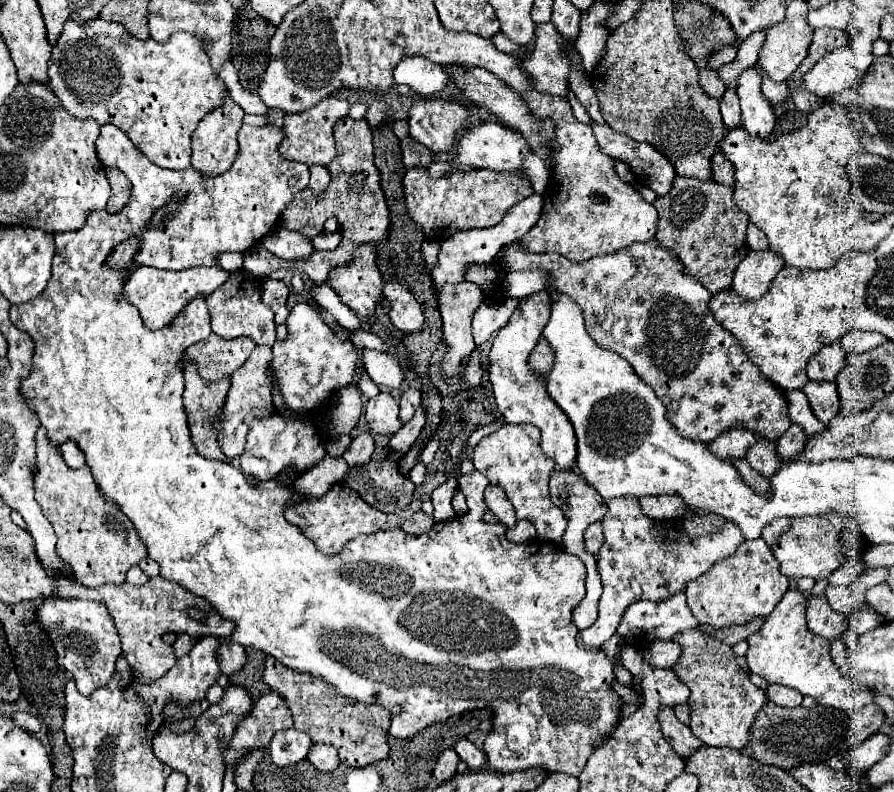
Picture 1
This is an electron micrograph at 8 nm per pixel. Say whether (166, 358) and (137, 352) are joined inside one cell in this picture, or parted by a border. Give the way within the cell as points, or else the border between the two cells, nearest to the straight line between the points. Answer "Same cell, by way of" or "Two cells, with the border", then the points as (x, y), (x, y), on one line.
Same cell, by way of (152, 350)

